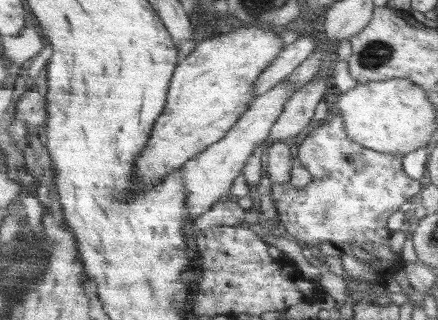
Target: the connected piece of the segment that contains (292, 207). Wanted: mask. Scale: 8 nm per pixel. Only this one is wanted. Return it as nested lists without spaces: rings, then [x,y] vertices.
[[[328,117],[326,121],[313,126],[299,142],[299,163],[309,171],[312,180],[302,188],[287,183],[272,186],[273,205],[279,215],[281,225],[304,246],[319,243],[327,250],[351,255],[365,261],[375,277],[382,282],[367,282],[365,278],[349,279],[347,273],[335,273],[347,283],[346,294],[363,293],[360,301],[375,304],[375,297],[383,296],[385,287],[393,286],[391,275],[403,268],[404,262],[395,252],[391,257],[385,255],[387,241],[391,237],[387,229],[387,219],[397,211],[399,205],[416,198],[421,191],[421,183],[411,179],[403,167],[403,154],[399,152],[380,152],[363,147],[345,135],[345,125],[341,117]]]

